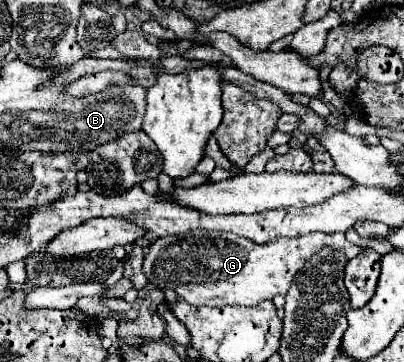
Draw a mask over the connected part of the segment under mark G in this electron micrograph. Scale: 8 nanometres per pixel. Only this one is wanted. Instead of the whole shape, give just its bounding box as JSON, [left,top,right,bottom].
[143,228,363,306]

